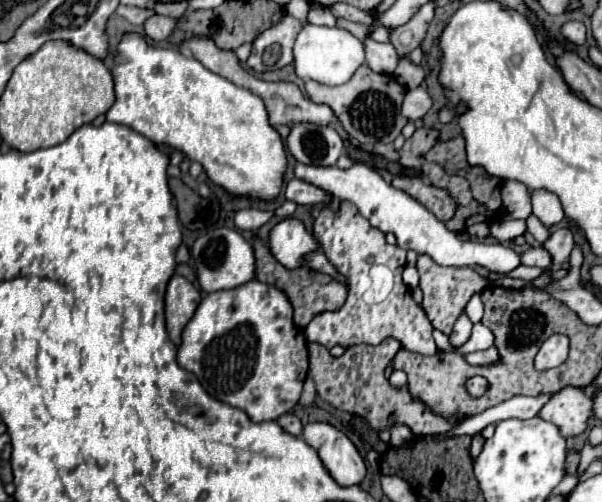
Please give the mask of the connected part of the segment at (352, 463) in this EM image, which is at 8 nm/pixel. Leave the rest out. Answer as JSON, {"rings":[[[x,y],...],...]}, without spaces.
{"rings":[[[307,423],[303,439],[319,453],[329,475],[339,485],[357,485],[365,477],[365,461],[351,439],[329,423]]]}

